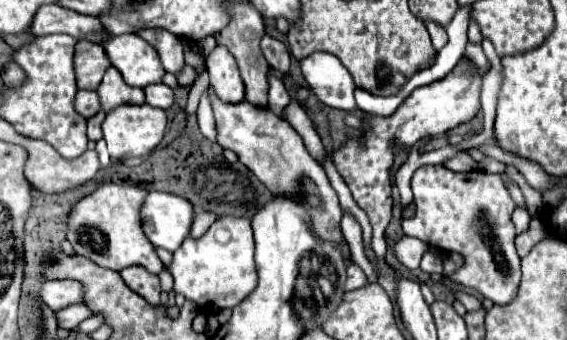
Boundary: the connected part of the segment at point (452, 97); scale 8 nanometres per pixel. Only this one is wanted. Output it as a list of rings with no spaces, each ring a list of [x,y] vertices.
[[[463,57],[447,77],[425,87],[417,87],[391,117],[375,117],[365,131],[365,145],[359,145],[357,139],[349,139],[335,151],[333,163],[337,171],[349,185],[357,205],[369,215],[369,221],[373,225],[373,251],[379,259],[383,259],[387,253],[385,227],[391,219],[391,143],[401,141],[403,145],[411,147],[425,135],[443,135],[449,129],[471,121],[481,111],[481,81],[483,77],[477,73],[477,65]]]

